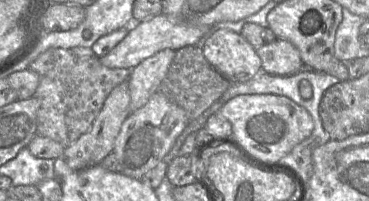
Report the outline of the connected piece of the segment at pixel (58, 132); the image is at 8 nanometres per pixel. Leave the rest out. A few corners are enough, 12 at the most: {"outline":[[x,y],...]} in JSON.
{"outline":[[49,48],[36,133],[65,148],[91,128],[131,69]]}

